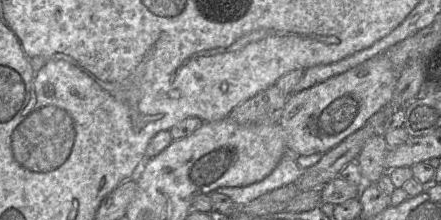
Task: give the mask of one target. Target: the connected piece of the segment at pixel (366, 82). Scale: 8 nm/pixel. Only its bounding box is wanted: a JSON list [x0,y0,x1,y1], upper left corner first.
[279,54,395,155]

